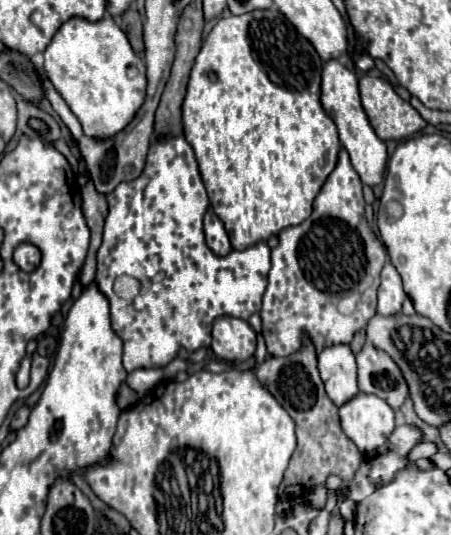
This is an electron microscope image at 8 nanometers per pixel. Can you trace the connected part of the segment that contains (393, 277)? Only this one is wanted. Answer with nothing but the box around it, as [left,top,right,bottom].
[377,262,405,316]

